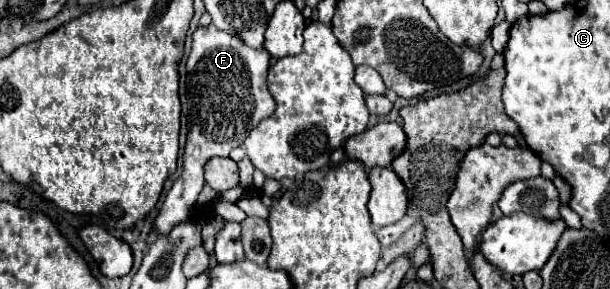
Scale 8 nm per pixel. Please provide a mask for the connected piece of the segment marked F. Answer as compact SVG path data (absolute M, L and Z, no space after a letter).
M214 25L198 27L194 31L192 53L186 61L186 89L190 111L184 149L184 171L168 191L154 221L154 231L158 235L168 235L172 227L190 217L204 185L204 165L208 163L208 159L228 157L234 147L244 143L254 125L274 113L276 103L266 85L266 75L270 69L268 55L270 53L266 49L252 49L236 35L228 35Z

